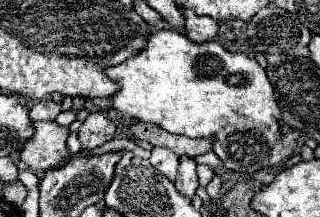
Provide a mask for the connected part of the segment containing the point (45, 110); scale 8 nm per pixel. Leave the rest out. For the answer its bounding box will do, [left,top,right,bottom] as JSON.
[30,100,62,120]

